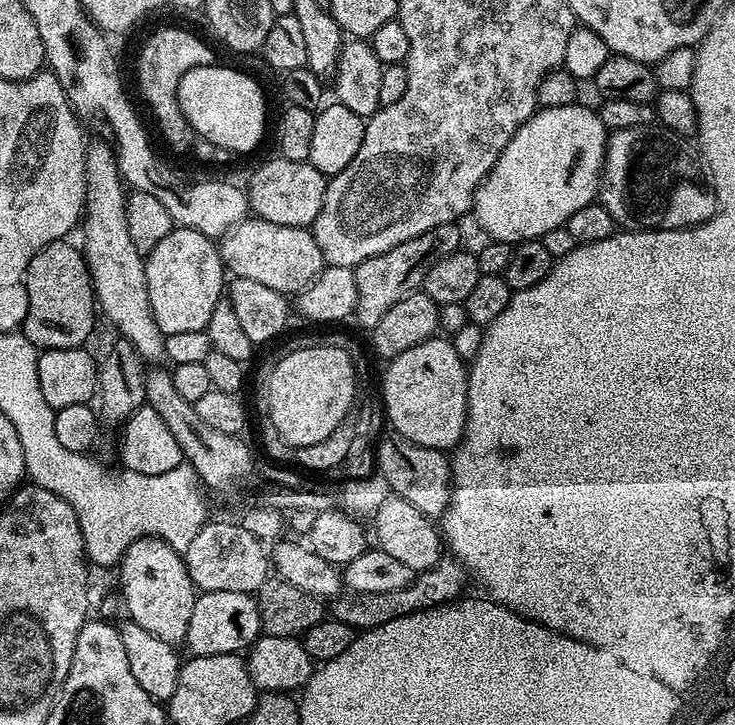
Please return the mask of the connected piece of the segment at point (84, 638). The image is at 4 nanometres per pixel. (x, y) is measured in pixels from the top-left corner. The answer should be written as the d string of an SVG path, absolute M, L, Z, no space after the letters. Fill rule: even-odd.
M99 619L86 621L72 644L68 672L63 673L64 681L60 687L59 696L62 698L72 696L72 692L126 692L126 688L137 688L134 682L138 681L130 671L129 659L119 637L119 627L107 619Z

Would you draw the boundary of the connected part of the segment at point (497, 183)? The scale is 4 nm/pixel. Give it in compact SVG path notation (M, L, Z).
M583 102L540 108L535 112L517 130L514 138L506 142L506 150L502 150L498 162L494 162L490 174L472 199L471 215L484 227L486 237L519 246L527 240L547 238L555 228L563 229L572 214L597 199L609 135L599 111L595 107L587 108Z

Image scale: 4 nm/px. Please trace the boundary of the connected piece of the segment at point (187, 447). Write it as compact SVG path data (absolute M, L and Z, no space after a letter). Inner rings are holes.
M152 366L147 369L145 379L145 401L147 407L158 410L162 422L170 434L178 442L182 450L184 460L196 472L201 485L205 489L213 488L216 492L232 492L248 476L252 468L252 452L243 444L240 436L222 434L222 430L214 430L207 422L198 418L198 410L195 404L191 404L178 394L171 375L160 366Z

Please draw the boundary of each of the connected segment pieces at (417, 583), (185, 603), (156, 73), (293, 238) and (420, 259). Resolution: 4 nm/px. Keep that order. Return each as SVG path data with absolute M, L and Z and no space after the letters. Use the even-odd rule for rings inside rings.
M444 556L434 567L419 572L413 577L412 584L398 591L383 594L362 594L361 592L344 592L331 601L330 614L333 619L346 622L353 631L361 632L376 629L393 621L394 618L406 617L410 613L421 612L436 605L451 603L463 595L463 588L468 579L467 571L455 557Z
M147 536L124 551L118 571L121 592L119 595L122 597L123 607L124 604L128 607L127 619L166 643L173 646L183 645L198 597L198 589L192 584L187 572L185 557L175 552L166 542Z
M160 28L140 48L140 57L136 60L136 80L140 83L140 92L164 135L164 140L176 152L189 152L200 160L210 163L224 164L230 160L228 153L222 146L214 146L206 138L202 138L186 122L182 114L182 106L178 102L178 82L182 82L182 74L186 70L217 63L218 57L212 53L212 48L204 40L199 40L192 32L184 28Z
M245 218L226 233L218 244L225 269L233 277L251 278L270 290L299 294L324 271L326 261L308 228L278 226L259 218Z
M459 223L443 224L426 234L418 234L418 238L410 238L410 242L402 242L394 246L394 250L386 250L386 254L374 254L374 258L366 258L356 265L354 271L358 282L358 302L354 320L370 330L378 326L382 314L394 306L394 302L402 302L411 292L421 287L427 271L436 262L450 254L461 251Z

